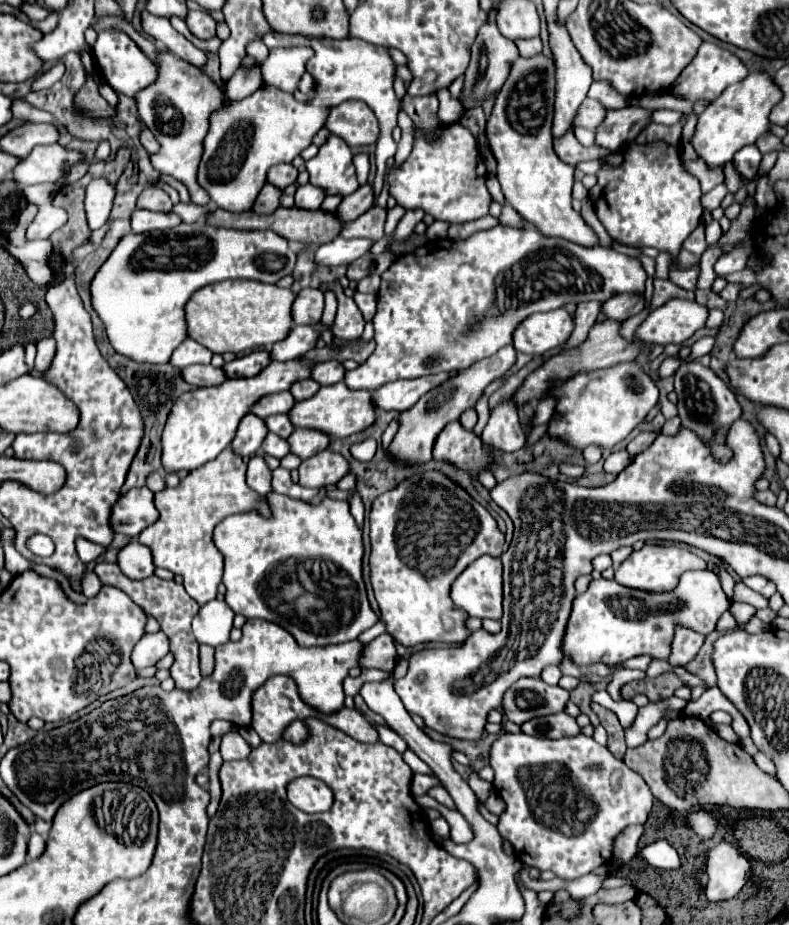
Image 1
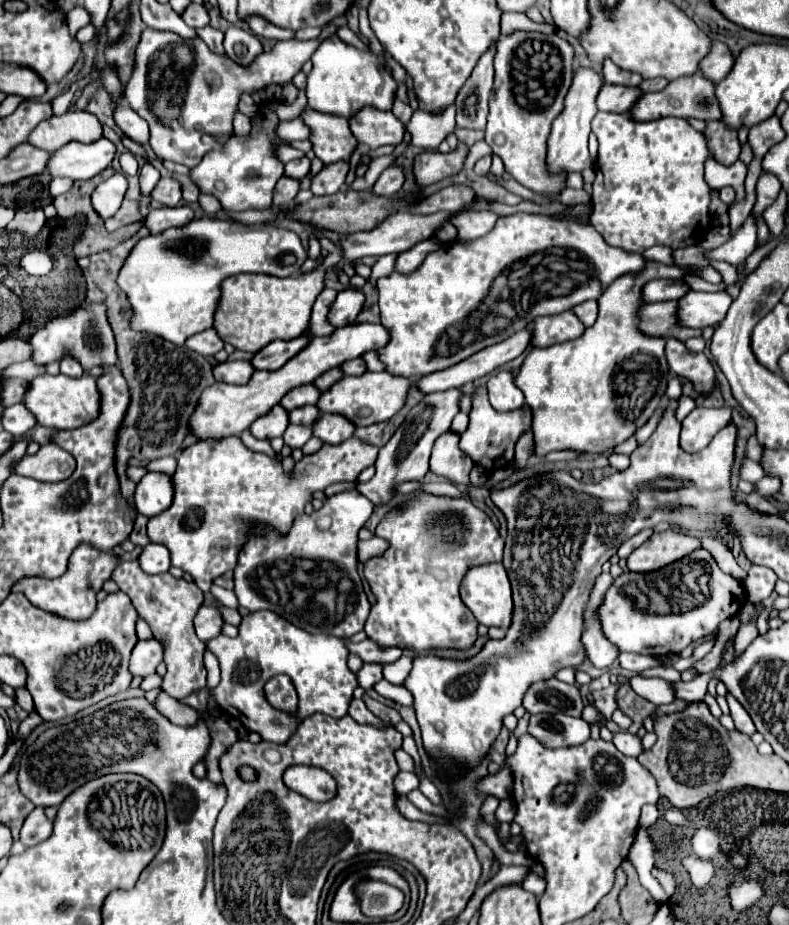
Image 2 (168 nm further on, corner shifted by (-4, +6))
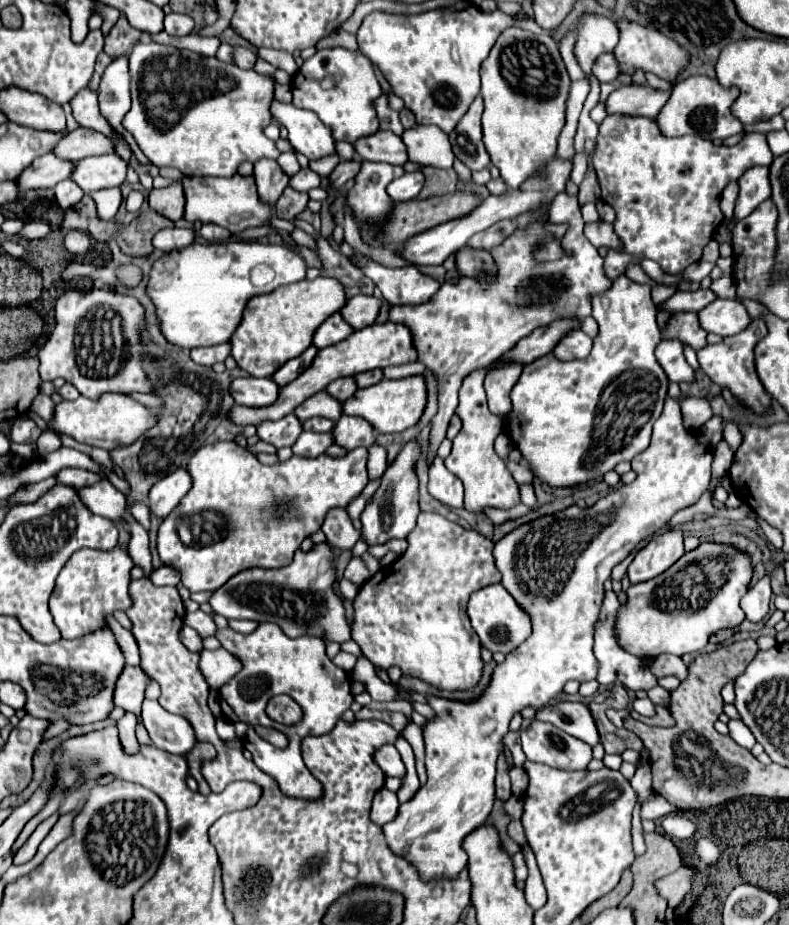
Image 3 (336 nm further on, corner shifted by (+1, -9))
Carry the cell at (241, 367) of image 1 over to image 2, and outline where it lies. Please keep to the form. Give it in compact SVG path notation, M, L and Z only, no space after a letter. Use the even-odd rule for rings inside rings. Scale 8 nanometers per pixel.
M308 336L296 338L296 340L274 340L274 344L268 344L262 348L262 352L256 352L250 360L250 364L256 370L278 370L282 368L294 354L298 354L308 344Z

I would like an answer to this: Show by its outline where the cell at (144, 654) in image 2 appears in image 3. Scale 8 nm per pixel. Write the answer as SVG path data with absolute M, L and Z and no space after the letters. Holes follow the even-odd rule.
M125 667L113 691L113 705L133 713L137 717L137 723L142 723L141 703L143 703L147 681L149 677L143 673L141 667Z

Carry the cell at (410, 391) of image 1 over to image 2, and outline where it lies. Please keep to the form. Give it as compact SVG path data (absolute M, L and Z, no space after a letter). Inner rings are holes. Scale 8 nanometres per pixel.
M530 330L516 332L514 336L510 336L510 340L504 340L502 344L494 344L494 348L484 348L482 352L476 352L474 356L462 360L462 364L454 364L454 368L446 368L442 372L432 372L418 378L416 388L422 394L460 388L514 360L528 348L528 344L530 344Z

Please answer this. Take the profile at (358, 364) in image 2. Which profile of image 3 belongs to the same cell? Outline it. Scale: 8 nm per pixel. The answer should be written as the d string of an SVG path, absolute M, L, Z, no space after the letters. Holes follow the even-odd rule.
M373 369L373 371L365 371L361 375L355 375L357 385L359 387L371 387L375 383L379 383L383 379L383 369Z

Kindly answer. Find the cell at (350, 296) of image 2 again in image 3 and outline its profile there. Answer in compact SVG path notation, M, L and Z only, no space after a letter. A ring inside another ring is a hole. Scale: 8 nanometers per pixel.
M357 295L357 297L351 297L347 301L347 305L341 309L341 315L355 329L363 329L363 327L375 323L375 319L381 311L381 305L383 305L383 301L373 297L373 295L371 297L369 295Z

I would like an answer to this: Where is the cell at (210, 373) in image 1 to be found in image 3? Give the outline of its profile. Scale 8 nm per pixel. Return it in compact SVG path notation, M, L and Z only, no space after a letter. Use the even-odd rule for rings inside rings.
M241 377L231 383L231 395L237 405L245 407L269 407L279 397L279 385L273 379L257 379L257 377Z

